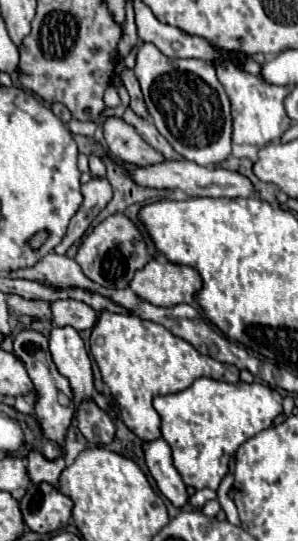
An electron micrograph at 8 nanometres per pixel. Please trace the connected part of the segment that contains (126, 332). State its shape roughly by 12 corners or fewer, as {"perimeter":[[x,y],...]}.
{"perimeter":[[104,310],[90,352],[144,442],[156,396],[240,382],[162,324]]}

